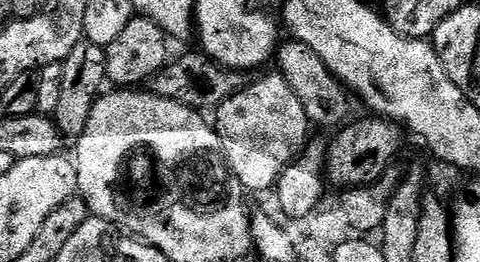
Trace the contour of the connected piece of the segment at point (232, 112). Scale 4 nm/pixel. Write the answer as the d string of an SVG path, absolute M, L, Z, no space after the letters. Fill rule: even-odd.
M280 74L272 75L254 84L252 81L215 108L215 127L221 139L220 151L225 152L224 163L228 164L233 179L249 194L265 192L268 188L270 191L311 136L303 102L299 102L295 90L287 86Z

